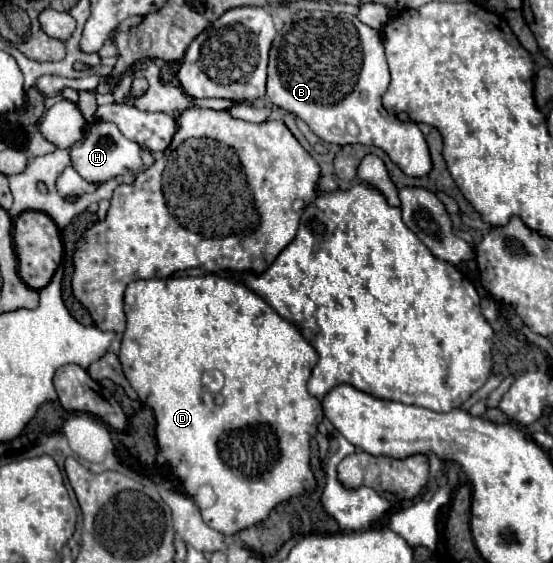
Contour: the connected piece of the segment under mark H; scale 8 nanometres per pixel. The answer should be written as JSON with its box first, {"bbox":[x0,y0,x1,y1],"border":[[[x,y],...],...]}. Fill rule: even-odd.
{"bbox":[70,122,142,184],"border":[[[92,122],[86,130],[84,140],[70,148],[72,166],[86,182],[94,182],[94,184],[108,182],[108,180],[112,180],[116,176],[124,176],[128,172],[138,172],[142,168],[140,152],[142,152],[140,144],[124,138],[124,134],[120,134],[118,126],[112,122]]]}

